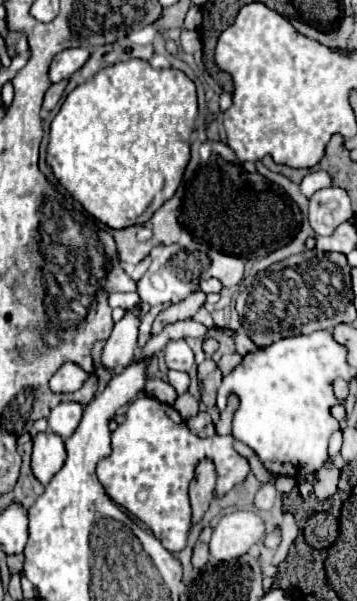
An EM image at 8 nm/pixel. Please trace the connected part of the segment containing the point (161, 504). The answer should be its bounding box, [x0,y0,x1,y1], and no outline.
[97,396,249,552]

